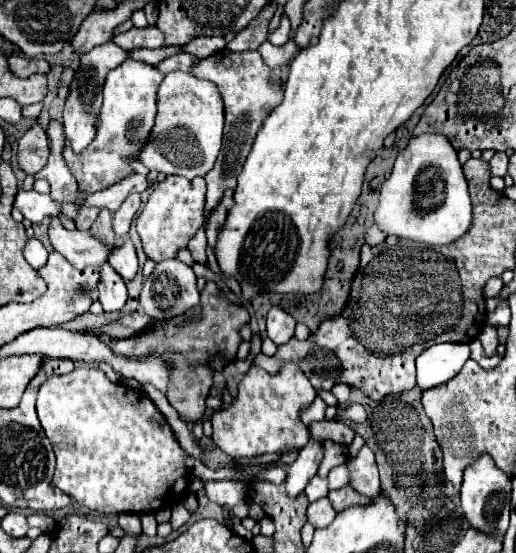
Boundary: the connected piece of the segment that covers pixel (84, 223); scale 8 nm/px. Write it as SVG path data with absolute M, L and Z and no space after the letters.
M81 205L81 207L79 207L79 213L77 213L77 217L75 217L75 225L77 225L77 229L81 229L81 231L89 229L89 227L91 227L91 223L95 221L97 213L99 213L99 209L97 209L97 207Z

